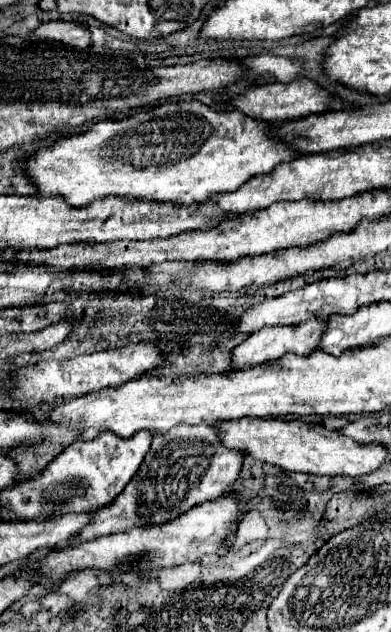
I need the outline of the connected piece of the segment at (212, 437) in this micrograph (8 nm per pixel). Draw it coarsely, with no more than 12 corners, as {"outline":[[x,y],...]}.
{"outline":[[214,426],[156,434],[136,476],[76,536],[166,522],[236,482]]}

